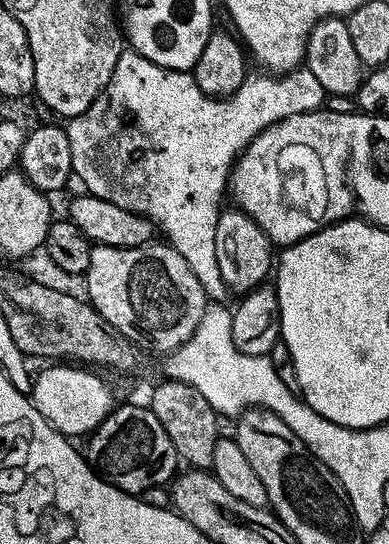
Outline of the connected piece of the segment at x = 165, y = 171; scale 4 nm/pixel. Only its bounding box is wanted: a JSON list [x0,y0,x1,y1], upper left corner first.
[65,48,357,300]

